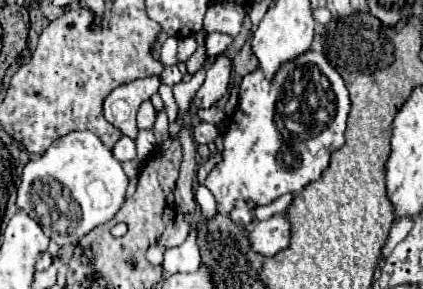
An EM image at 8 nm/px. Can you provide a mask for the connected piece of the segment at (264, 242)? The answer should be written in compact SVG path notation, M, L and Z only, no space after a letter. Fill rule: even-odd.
M276 213L266 221L252 219L244 229L248 233L250 249L264 257L274 257L290 245L292 225L286 213Z

